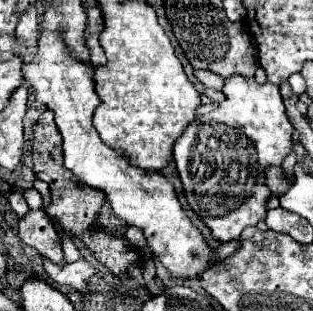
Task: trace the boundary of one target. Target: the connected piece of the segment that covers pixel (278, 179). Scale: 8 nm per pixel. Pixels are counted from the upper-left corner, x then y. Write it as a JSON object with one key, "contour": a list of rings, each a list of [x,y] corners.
{"contour":[[[275,166],[275,168],[267,168],[267,188],[271,188],[271,196],[279,198],[283,196],[283,192],[287,192],[287,188],[293,184],[291,178],[287,178],[283,166]]]}

